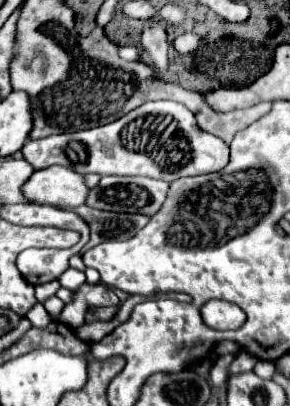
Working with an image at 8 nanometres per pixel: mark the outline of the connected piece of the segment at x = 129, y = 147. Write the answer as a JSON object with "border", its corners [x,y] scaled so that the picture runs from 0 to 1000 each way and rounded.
{"border":[[[576,246],[500,251],[362,310],[197,330],[141,345],[93,345],[72,374],[121,419],[210,404],[272,429],[328,424],[341,433],[514,433],[569,448],[597,448],[631,433],[728,429],[776,414],[790,399],[790,360],[762,350],[762,340],[700,325],[679,310],[672,286],[631,256]]]}

